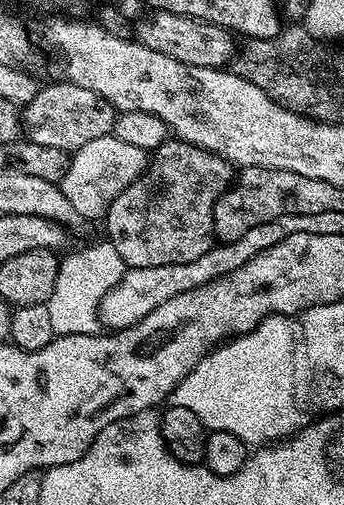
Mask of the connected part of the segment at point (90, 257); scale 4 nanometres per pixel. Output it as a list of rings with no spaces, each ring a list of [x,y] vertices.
[[[107,240],[96,242],[93,246],[84,246],[76,250],[67,259],[61,261],[58,280],[54,292],[47,300],[50,312],[50,325],[57,336],[62,334],[98,334],[101,333],[100,305],[102,296],[122,280],[126,267],[122,256]]]

